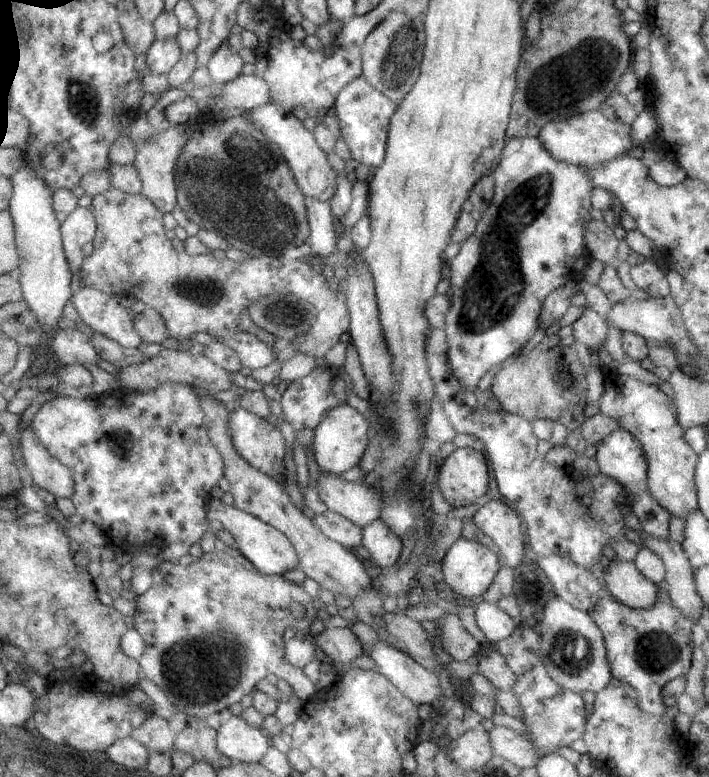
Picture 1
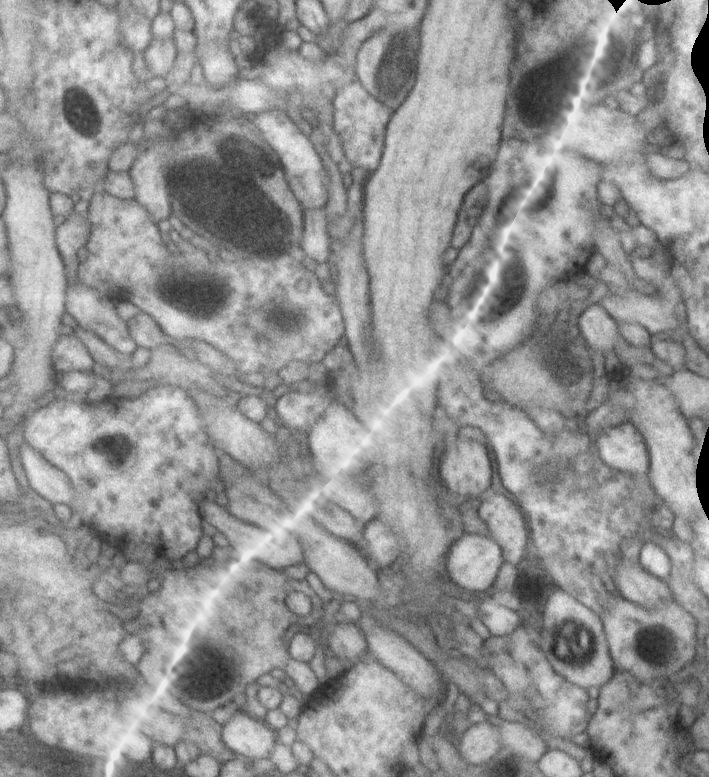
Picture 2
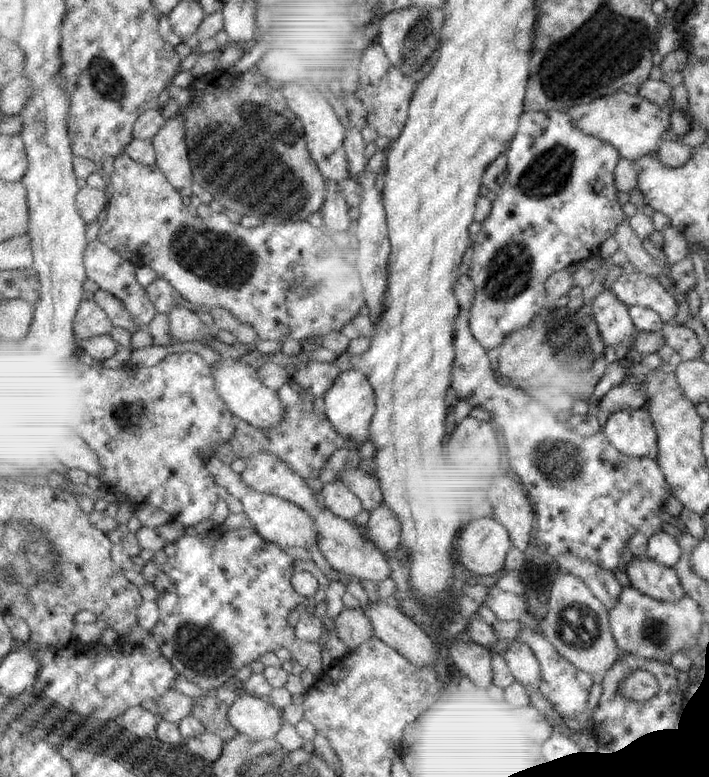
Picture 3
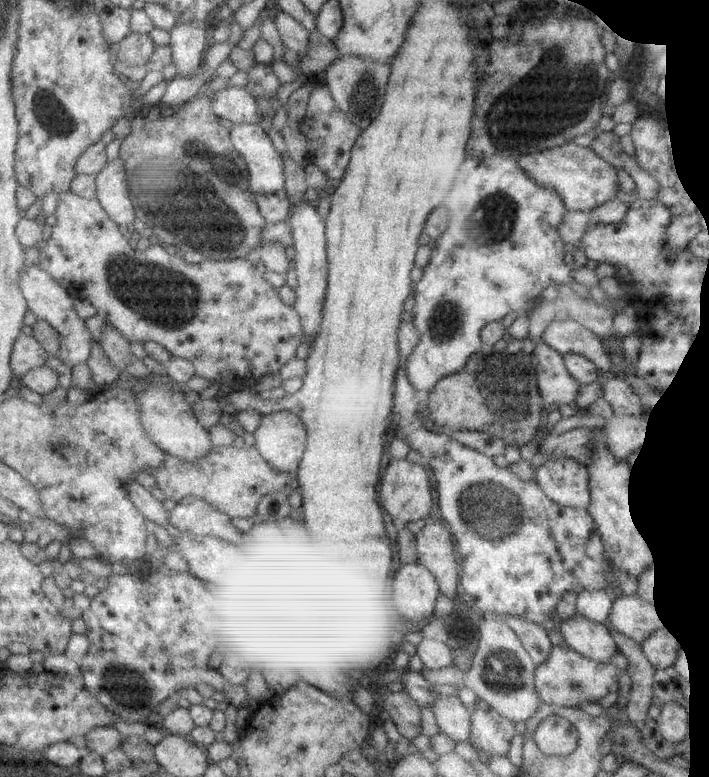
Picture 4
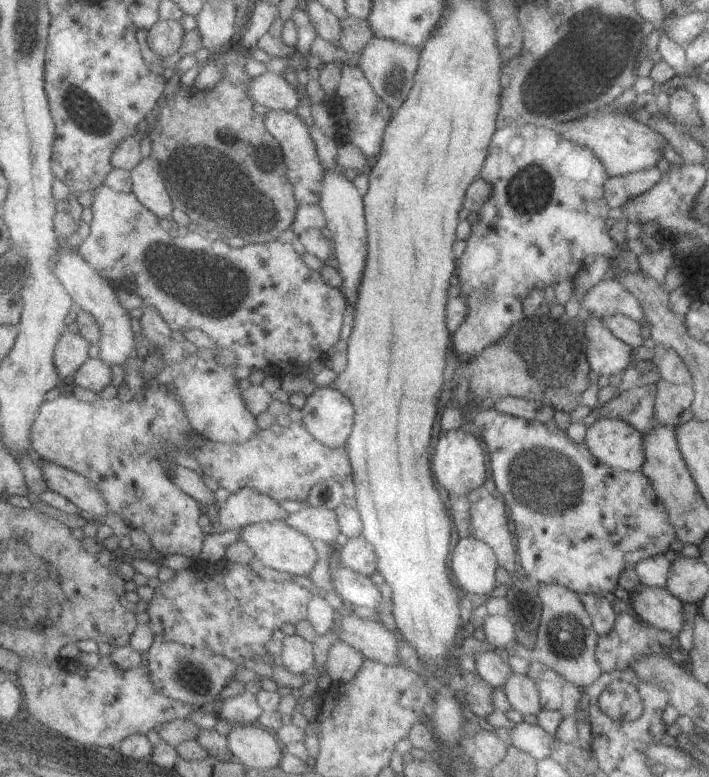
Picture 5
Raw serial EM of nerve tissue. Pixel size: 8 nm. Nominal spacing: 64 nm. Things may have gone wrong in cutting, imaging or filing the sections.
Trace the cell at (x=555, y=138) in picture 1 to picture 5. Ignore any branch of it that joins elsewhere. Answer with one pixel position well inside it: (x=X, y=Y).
(x=625, y=146)

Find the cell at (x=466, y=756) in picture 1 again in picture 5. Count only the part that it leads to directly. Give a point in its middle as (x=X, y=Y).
(x=491, y=750)

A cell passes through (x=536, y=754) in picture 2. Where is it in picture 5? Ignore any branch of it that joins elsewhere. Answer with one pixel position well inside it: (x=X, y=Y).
(x=528, y=737)

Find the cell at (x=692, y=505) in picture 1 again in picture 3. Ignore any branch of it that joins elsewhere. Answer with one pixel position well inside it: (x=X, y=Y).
(x=680, y=431)

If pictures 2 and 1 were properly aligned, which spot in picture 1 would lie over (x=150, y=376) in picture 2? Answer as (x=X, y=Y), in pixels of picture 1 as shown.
(x=154, y=370)

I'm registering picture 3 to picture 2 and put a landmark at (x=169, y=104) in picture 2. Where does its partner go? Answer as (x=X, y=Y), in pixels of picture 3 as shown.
(x=194, y=70)

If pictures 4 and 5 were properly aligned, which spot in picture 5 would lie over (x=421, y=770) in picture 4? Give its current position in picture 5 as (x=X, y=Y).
(x=491, y=744)

